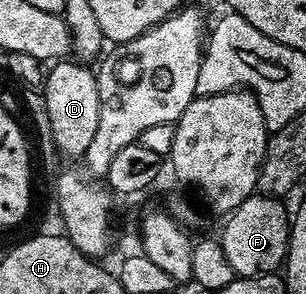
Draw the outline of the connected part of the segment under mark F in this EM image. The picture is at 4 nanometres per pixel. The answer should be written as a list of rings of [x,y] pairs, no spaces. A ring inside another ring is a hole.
[[[253,193],[238,208],[227,215],[224,235],[219,242],[230,262],[233,275],[242,278],[256,278],[260,274],[271,274],[285,265],[288,257],[288,236],[290,214],[284,211],[285,203],[278,198],[267,198],[265,194]]]

